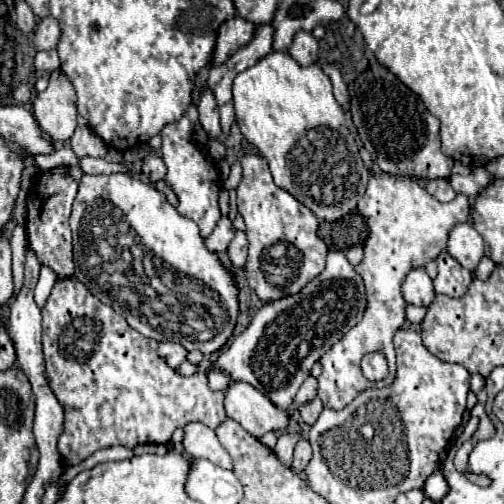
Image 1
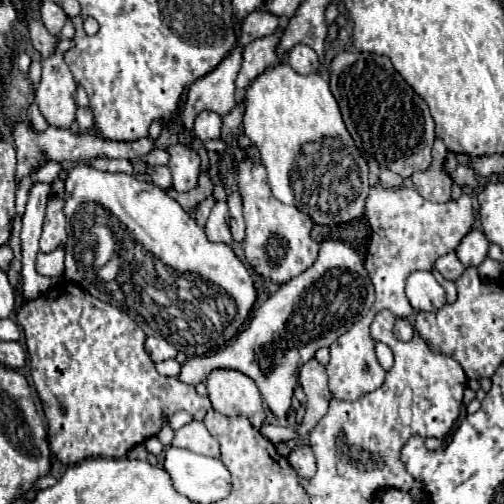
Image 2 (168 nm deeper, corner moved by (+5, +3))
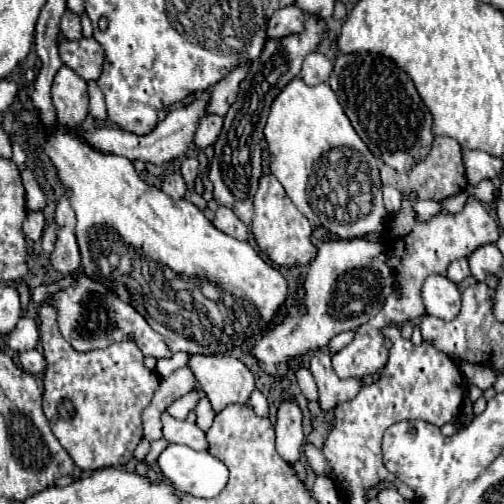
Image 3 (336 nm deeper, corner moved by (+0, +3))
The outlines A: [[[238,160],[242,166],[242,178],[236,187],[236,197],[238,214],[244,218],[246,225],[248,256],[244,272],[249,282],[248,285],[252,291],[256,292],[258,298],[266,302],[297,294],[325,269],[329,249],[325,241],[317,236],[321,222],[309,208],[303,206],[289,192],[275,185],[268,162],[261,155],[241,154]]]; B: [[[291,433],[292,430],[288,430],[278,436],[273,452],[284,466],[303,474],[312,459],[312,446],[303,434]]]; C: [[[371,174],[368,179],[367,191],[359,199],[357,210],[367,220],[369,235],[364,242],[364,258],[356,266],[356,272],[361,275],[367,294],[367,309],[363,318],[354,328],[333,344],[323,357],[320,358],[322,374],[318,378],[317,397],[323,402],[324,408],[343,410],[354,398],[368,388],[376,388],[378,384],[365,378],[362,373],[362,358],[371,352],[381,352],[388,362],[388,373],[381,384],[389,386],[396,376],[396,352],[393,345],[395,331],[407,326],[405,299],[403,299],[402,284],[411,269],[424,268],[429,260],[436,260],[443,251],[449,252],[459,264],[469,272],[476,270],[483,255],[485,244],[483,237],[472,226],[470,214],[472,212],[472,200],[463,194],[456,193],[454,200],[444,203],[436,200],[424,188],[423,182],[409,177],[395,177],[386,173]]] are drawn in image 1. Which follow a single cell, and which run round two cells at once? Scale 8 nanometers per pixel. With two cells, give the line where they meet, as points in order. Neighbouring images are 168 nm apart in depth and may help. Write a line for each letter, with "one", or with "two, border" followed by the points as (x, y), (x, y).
A: one
B: two, border (304, 437), (294, 446), (291, 460), (292, 466)
C: two, border (470, 221), (457, 223), (451, 229), (447, 237), (446, 250)

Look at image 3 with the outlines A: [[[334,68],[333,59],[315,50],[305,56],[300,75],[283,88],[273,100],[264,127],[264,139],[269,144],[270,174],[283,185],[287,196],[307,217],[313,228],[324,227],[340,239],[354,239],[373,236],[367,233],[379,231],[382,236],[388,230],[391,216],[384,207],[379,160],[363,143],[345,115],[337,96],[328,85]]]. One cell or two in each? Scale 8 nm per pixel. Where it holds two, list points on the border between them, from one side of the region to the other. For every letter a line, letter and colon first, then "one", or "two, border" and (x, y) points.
A: two, border (298, 77), (311, 85), (320, 82), (327, 83)

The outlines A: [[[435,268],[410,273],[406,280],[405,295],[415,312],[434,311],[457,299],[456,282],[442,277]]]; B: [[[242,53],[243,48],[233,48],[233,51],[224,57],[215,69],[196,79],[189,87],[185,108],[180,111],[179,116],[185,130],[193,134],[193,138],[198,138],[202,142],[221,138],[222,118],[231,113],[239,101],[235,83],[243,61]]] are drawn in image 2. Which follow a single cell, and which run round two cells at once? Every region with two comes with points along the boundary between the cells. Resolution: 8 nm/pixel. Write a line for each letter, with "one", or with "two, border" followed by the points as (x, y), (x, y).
A: two, border (431, 271), (444, 291), (445, 303)
B: two, border (222, 117), (213, 110), (202, 110), (192, 121), (190, 132)

